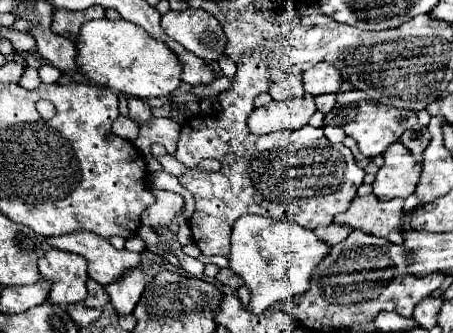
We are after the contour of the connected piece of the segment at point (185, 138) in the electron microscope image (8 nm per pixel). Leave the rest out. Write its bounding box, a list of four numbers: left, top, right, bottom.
[175,53,365,257]

